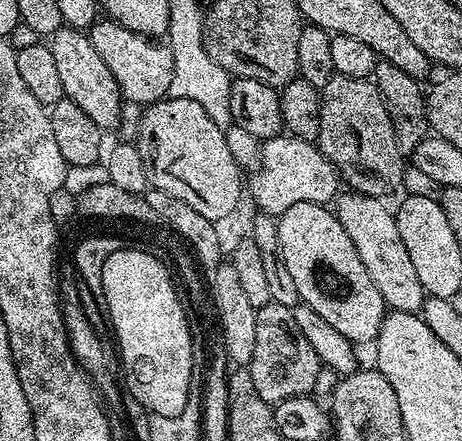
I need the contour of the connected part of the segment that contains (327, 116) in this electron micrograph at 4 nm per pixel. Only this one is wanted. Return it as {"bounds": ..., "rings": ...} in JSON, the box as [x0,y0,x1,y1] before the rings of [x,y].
{"bounds":[315,75,407,199],"rings":[[[334,75],[319,92],[321,114],[315,144],[337,169],[340,180],[344,184],[346,181],[352,192],[368,197],[385,199],[388,193],[400,190],[407,161],[395,139],[391,115],[387,115],[383,95],[379,95],[376,83],[368,77],[351,79]]]}

